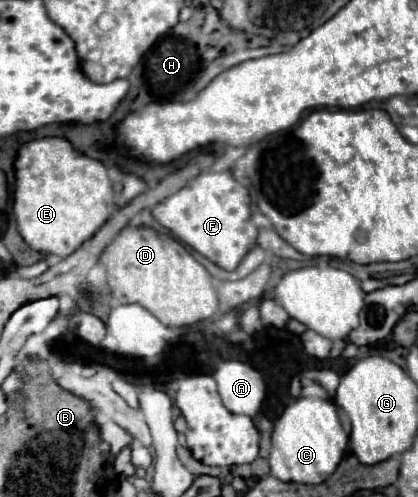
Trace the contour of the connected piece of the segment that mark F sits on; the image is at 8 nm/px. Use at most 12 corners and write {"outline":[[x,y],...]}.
{"outline":[[207,172],[153,208],[213,264],[257,246],[249,190]]}

